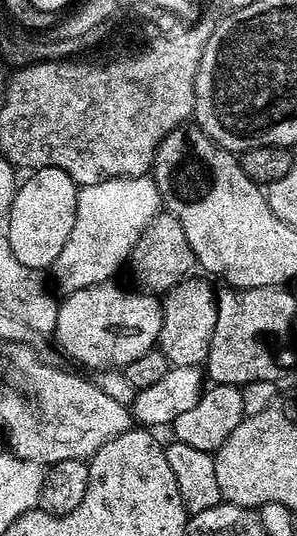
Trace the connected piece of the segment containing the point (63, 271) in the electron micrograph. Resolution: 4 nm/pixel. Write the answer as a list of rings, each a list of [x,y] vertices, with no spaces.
[[[147,175],[104,179],[80,186],[69,241],[65,241],[65,249],[61,249],[53,265],[53,272],[63,282],[64,292],[114,280],[119,266],[130,260],[131,251],[139,240],[139,232],[150,225],[160,211],[159,186],[154,178]]]

